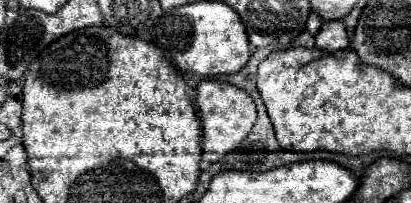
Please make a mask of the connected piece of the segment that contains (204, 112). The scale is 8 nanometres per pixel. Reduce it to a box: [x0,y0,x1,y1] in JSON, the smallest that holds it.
[197,79,257,163]

